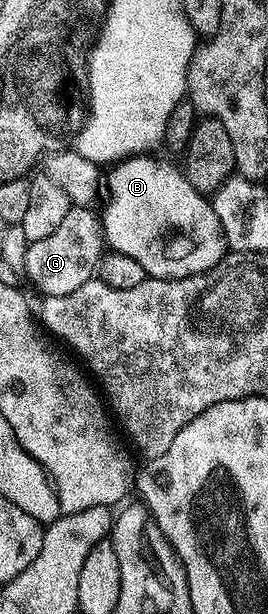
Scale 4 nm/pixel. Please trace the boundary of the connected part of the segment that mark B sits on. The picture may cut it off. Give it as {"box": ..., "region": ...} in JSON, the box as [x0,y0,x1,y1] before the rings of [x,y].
{"box":[101,154,228,280],"region":[[[136,154],[118,161],[106,173],[107,205],[101,211],[103,238],[112,253],[133,258],[141,262],[148,277],[156,280],[180,280],[186,276],[196,276],[208,272],[218,264],[228,251],[227,239],[223,237],[223,227],[213,210],[210,199],[187,181],[186,175],[179,172],[167,160],[154,160],[151,154]]]}

